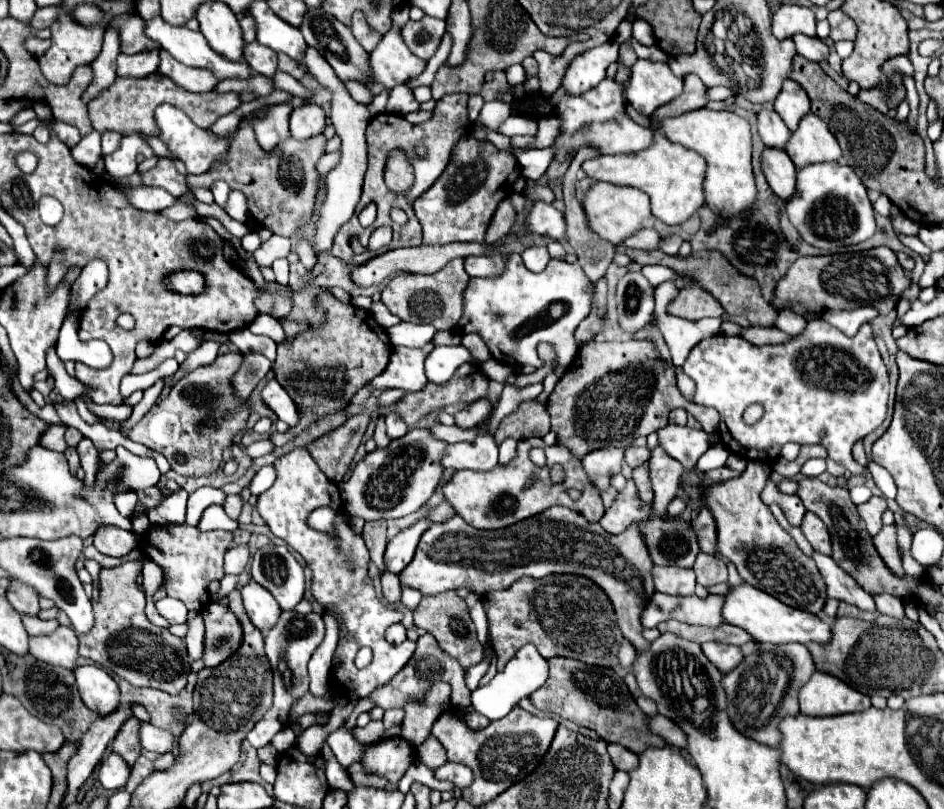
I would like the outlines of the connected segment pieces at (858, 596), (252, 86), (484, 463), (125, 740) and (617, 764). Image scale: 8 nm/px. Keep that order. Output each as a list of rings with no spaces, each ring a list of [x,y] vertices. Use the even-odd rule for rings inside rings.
[[[814,550],[812,558],[818,564],[818,570],[820,570],[820,574],[828,586],[830,598],[854,604],[854,606],[868,610],[868,612],[876,610],[872,596],[868,592],[864,592],[864,588],[858,586],[856,580],[850,574],[846,574],[834,560],[830,560],[830,556],[824,556],[824,554]]]
[[[257,74],[249,80],[224,80],[221,81],[216,88],[215,92],[236,92],[238,94],[251,93],[254,97],[265,97],[274,91],[271,78]]]
[[[480,430],[474,442],[458,442],[446,446],[442,468],[452,470],[492,470],[498,464],[498,444],[494,434]]]
[[[130,718],[122,730],[118,732],[118,736],[110,742],[108,750],[122,756],[126,760],[126,764],[130,764],[130,768],[134,766],[138,754],[140,754],[140,742],[138,742],[138,728],[140,728],[140,720],[138,718]]]
[[[608,744],[608,754],[612,758],[612,764],[616,770],[624,770],[624,772],[632,772],[638,766],[638,756],[634,752],[630,752],[624,746],[618,744]]]

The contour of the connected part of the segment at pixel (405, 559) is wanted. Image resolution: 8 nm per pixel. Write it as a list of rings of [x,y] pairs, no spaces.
[[[422,518],[416,524],[404,528],[402,532],[398,532],[390,542],[388,542],[388,550],[386,550],[386,568],[388,572],[400,574],[414,558],[416,546],[420,542],[420,536],[430,528],[430,520]]]

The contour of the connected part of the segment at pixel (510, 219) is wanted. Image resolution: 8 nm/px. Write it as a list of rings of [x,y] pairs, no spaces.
[[[502,200],[502,204],[500,204],[498,210],[494,212],[492,222],[490,222],[490,226],[488,226],[486,242],[488,242],[488,244],[494,244],[496,240],[504,238],[504,236],[510,232],[512,224],[514,224],[514,218],[516,218],[516,212],[514,212],[510,200]]]

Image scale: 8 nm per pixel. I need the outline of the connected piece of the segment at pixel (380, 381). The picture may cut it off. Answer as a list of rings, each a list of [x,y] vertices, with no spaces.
[[[428,342],[422,350],[396,346],[390,356],[388,368],[366,386],[372,390],[386,390],[390,386],[390,388],[406,390],[406,392],[424,388],[428,382],[424,374],[424,360],[432,350],[434,350],[432,342]]]

